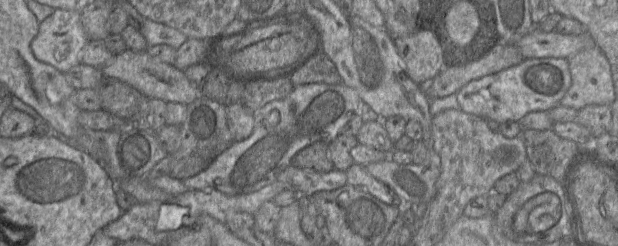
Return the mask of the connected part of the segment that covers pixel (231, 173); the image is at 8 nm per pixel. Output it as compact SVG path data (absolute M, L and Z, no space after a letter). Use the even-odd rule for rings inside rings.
M344 83L294 86L285 98L268 102L253 112L254 128L248 138L234 141L207 168L182 182L188 190L214 189L229 196L259 191L276 181L277 175L290 166L295 155L305 147L315 142L329 145L334 141L351 118L359 114L361 103L358 92ZM273 110L280 116L276 126L269 125L267 119Z

